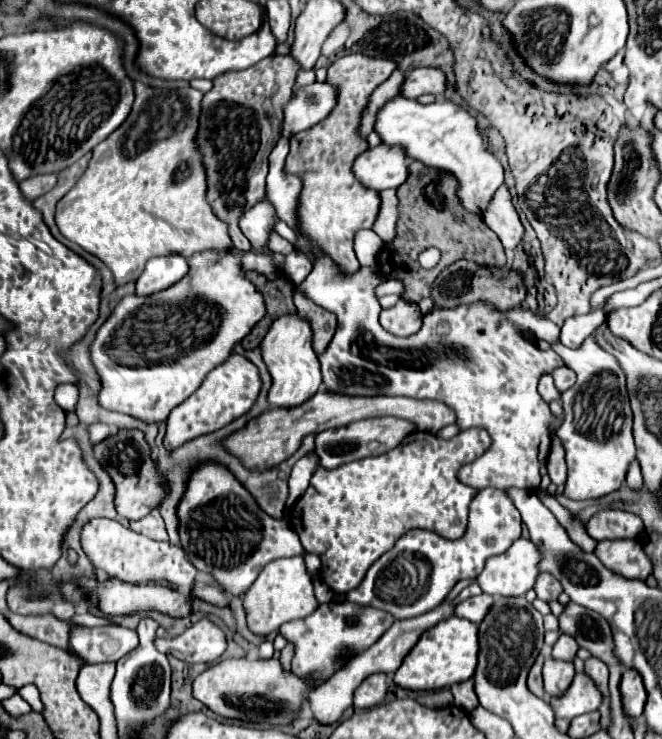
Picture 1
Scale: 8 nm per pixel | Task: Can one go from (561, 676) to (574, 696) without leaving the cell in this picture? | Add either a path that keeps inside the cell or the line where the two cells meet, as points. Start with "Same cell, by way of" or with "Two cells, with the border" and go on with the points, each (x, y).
Two cells, with the border (548, 699), (562, 697), (562, 694), (565, 694), (570, 684), (572, 684), (575, 673)

